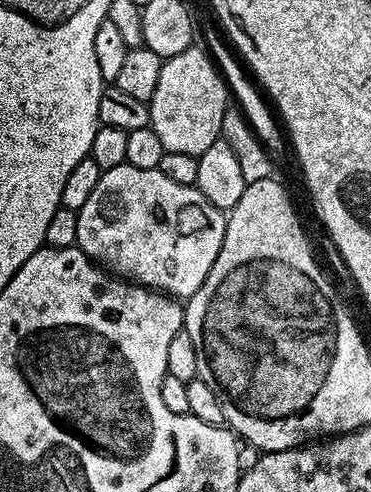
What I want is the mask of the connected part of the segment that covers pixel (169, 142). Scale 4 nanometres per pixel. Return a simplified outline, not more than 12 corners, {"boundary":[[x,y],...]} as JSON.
{"boundary":[[195,45],[165,60],[149,126],[166,152],[202,155],[228,86]]}

